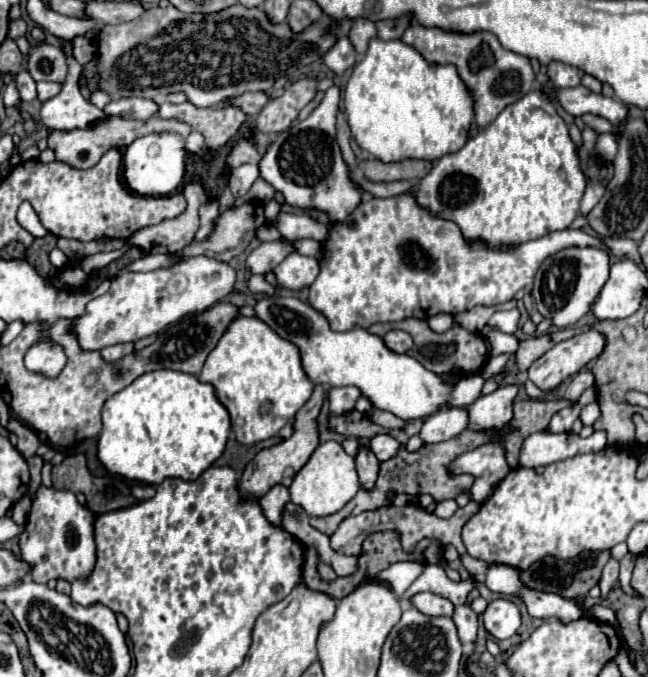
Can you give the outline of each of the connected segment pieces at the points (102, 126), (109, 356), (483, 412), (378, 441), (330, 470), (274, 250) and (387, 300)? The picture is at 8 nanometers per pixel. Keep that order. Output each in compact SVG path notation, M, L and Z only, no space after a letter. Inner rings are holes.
M109 116L109 118L101 120L99 124L95 124L95 128L85 128L85 130L75 128L71 132L51 132L49 134L49 148L55 150L57 160L63 160L75 168L93 168L111 146L121 148L131 142L129 136L133 136L133 140L135 140L137 136L143 136L149 132L161 132L161 130L179 132L181 136L189 136L191 126L179 124L179 120L163 120L159 116L153 116L151 120L127 120L121 116Z
M133 342L131 344L113 344L113 346L107 346L101 350L101 356L107 360L107 362L113 362L113 360L119 360L123 358L125 354L133 352Z
M503 386L495 392L479 398L469 408L469 428L473 430L489 430L497 428L501 430L513 416L513 402L517 398L519 386Z
M377 434L373 436L371 440L371 450L373 454L379 458L379 460L389 460L395 456L397 448L399 448L399 442L391 436L391 434Z
M327 440L317 446L307 464L295 474L295 480L289 486L291 502L305 508L309 516L329 516L341 510L359 490L359 478L353 458L343 450L335 440Z
M275 240L275 242L263 242L259 244L247 258L247 266L253 274L265 274L273 270L279 262L283 262L291 252L295 252L295 246L291 240Z
M405 194L405 196L397 196L397 198L373 198L369 202L363 202L353 214L351 218L355 220L355 228L349 228L347 224L337 224L331 228L331 234L327 238L327 242L323 244L325 248L325 258L321 262L321 272L317 276L317 280L309 286L309 302L311 306L317 310L317 312L323 312L323 316L327 316L329 324L333 330L337 332L345 332L345 330L351 330L351 328L363 328L367 330L371 324L377 324L377 322L397 322L397 320L405 320L405 318L431 318L435 314L441 314L441 312L447 312L447 314L459 314L459 312L465 312L465 310L471 310L473 306L497 306L497 304L503 304L507 300L511 300L521 288L529 286L537 268L541 266L541 262L563 250L563 248L569 248L569 246L601 246L601 240L585 234L583 230L561 230L561 232L551 232L543 238L537 238L537 240L529 240L509 252L499 252L499 250L487 250L481 242L473 242L473 244L467 244L461 230L457 228L455 222L449 222L449 220L441 220L441 218L435 218L429 214L429 210L423 210L417 206L415 198Z

